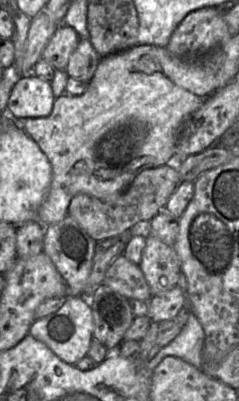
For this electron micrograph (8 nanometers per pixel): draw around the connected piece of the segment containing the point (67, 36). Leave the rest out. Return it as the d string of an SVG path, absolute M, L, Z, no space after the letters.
M60 24L43 49L41 59L53 66L55 70L65 70L79 40L80 36L73 28Z

